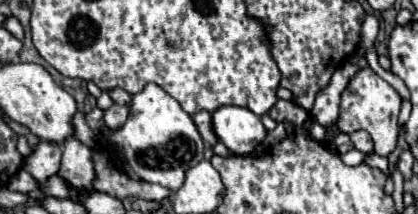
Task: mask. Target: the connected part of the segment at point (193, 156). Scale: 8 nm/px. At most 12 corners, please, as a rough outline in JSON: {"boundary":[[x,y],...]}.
{"boundary":[[158,85],[122,127],[86,123],[112,163],[176,191],[204,159],[192,117]]}

